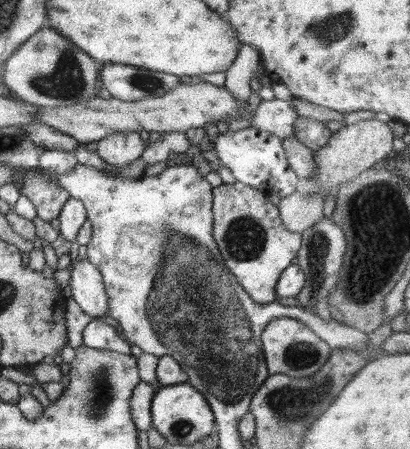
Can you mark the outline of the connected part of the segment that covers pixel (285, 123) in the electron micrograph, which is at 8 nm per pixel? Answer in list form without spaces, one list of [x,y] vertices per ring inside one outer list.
[[[273,99],[260,104],[251,118],[251,126],[284,138],[294,138],[294,122],[300,117],[292,109],[291,101]]]

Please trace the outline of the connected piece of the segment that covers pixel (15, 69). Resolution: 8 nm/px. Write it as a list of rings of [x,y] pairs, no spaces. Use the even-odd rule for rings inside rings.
[[[48,26],[38,30],[23,42],[6,60],[4,66],[4,84],[11,90],[11,94],[27,103],[39,106],[68,106],[86,102],[98,96],[96,94],[96,82],[99,80],[100,64],[86,52],[80,50],[74,43],[62,36],[57,30]]]

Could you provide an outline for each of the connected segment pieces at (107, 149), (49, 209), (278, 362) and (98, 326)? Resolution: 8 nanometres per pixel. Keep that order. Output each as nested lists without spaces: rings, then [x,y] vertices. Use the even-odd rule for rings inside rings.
[[[114,133],[97,142],[96,153],[110,168],[119,169],[141,158],[146,146],[138,133]]]
[[[28,169],[19,187],[36,207],[37,216],[46,222],[59,218],[64,203],[71,197],[44,169]]]
[[[275,318],[262,331],[261,344],[269,375],[286,374],[291,378],[310,378],[328,362],[332,349],[314,331],[295,318]]]
[[[93,319],[83,330],[84,345],[96,350],[110,350],[132,355],[131,345],[124,340],[118,329],[104,320]]]

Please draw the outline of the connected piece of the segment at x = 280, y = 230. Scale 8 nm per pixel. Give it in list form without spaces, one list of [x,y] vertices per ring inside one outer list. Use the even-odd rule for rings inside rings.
[[[234,182],[213,187],[213,239],[224,264],[252,296],[254,302],[268,304],[276,300],[276,283],[285,268],[296,258],[302,242],[302,233],[287,229],[279,208],[268,201],[263,190]]]

